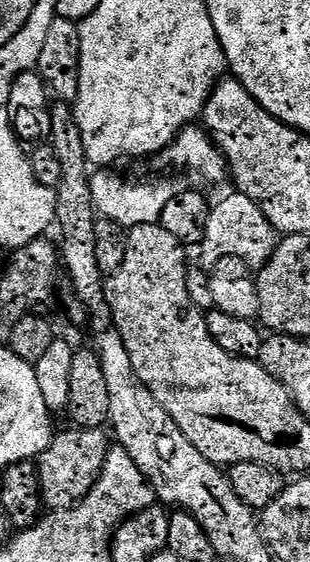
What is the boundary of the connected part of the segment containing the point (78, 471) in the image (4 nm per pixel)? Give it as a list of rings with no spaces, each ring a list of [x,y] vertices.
[[[81,428],[63,432],[54,437],[51,445],[37,457],[37,491],[44,505],[48,504],[51,512],[64,512],[67,508],[74,508],[80,500],[87,496],[87,492],[95,484],[99,477],[99,471],[103,468],[103,462],[108,455],[108,433],[103,428]]]

